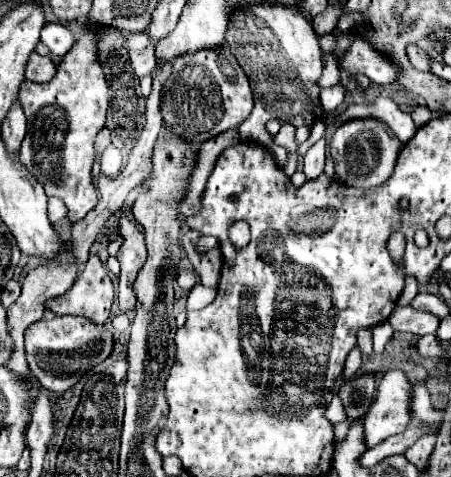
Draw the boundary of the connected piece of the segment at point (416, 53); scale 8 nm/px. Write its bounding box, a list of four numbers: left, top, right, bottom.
[407,44,430,71]

